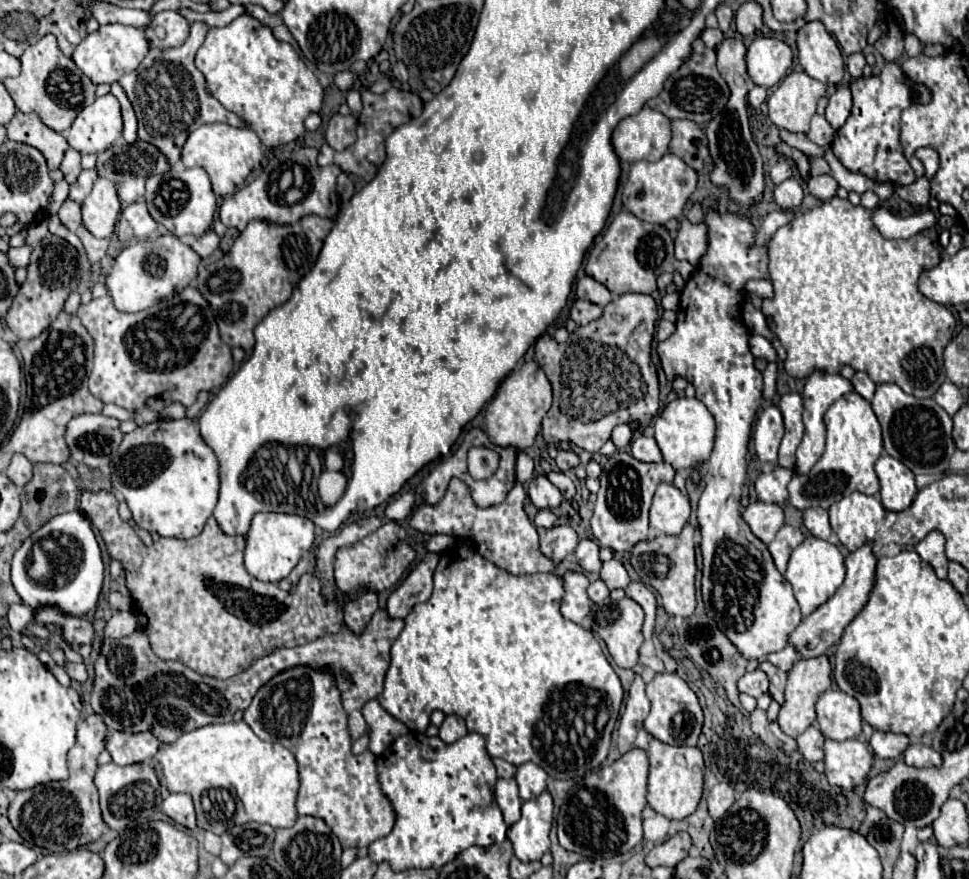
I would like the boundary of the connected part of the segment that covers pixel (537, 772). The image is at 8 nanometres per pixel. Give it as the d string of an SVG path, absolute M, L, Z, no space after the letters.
M523 763L517 769L515 779L519 783L519 793L521 793L523 801L537 797L539 793L543 793L547 789L547 773L535 763Z

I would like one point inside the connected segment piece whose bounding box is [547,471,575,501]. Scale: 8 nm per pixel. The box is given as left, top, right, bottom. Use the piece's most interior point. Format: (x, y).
(560, 480)

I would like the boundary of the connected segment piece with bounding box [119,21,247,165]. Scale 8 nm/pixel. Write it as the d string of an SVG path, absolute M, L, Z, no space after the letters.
M201 21L191 25L191 35L181 47L173 49L151 49L141 65L119 79L121 87L129 95L139 121L139 139L151 141L161 153L169 155L169 163L175 165L181 159L181 149L187 135L201 125L227 123L233 127L247 127L247 123L233 111L227 111L205 85L203 73L195 67L195 53L203 45L209 27Z

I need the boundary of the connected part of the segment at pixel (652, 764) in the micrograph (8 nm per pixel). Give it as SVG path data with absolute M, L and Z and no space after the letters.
M651 739L649 749L649 783L647 783L647 803L657 813L665 815L667 819L685 819L691 815L703 793L703 775L705 775L705 763L699 747L673 747L663 741Z

